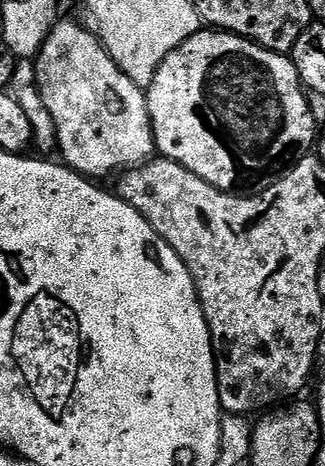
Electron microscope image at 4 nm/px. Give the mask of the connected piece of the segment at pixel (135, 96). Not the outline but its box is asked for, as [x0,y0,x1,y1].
[36,22,157,177]

